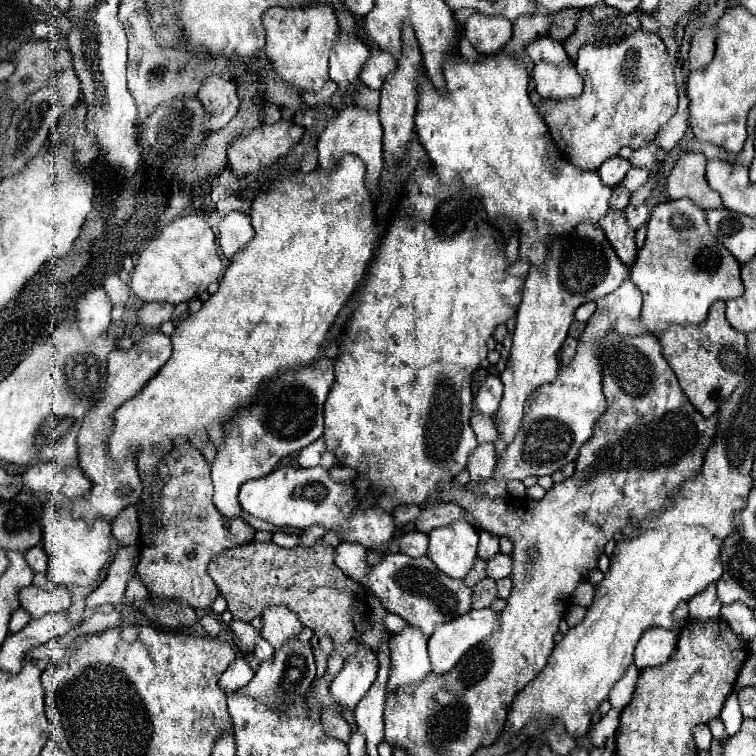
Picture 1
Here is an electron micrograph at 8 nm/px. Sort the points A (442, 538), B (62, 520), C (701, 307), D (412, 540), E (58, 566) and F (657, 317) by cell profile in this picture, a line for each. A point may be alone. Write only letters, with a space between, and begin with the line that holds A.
A
B E
C F
D

